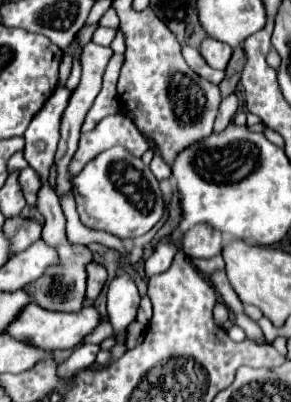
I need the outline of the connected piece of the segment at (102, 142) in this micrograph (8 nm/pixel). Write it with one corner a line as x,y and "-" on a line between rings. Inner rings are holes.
107,116
89,134
81,134
77,156
73,158
71,166
71,176
77,174
97,154
117,144
125,146
131,154
137,156
149,148
137,126
127,116

